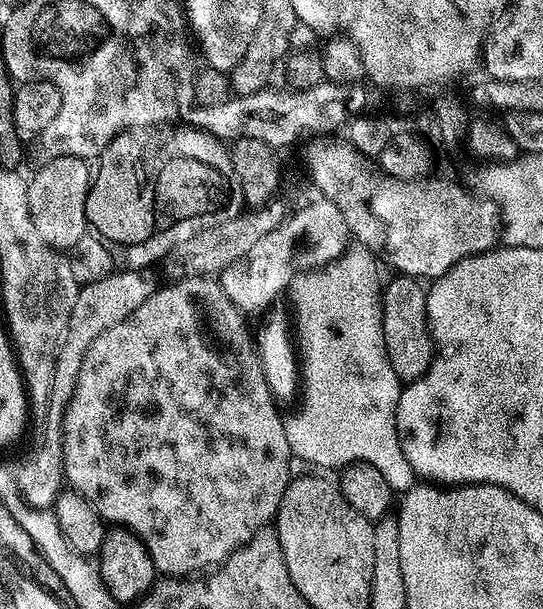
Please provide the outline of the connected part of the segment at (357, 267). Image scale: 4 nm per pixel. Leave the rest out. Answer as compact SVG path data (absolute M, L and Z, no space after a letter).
M352 245L336 260L324 267L302 272L293 277L286 291L292 302L291 326L294 328L294 347L298 352L298 392L300 408L293 415L283 416L286 441L293 456L316 467L343 469L351 463L366 462L378 469L394 493L403 493L418 483L396 432L396 406L400 400L402 384L390 369L382 337L380 297L382 278L375 255L359 245Z

